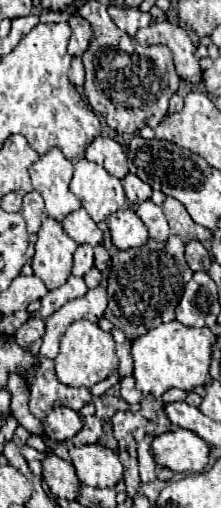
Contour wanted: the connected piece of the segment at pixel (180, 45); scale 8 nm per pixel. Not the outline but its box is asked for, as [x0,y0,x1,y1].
[136,21,202,85]

